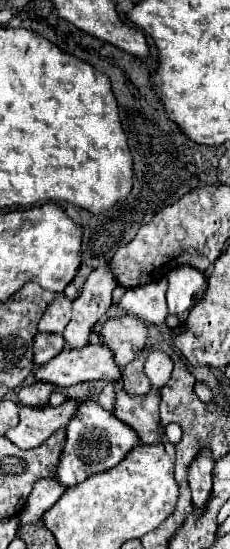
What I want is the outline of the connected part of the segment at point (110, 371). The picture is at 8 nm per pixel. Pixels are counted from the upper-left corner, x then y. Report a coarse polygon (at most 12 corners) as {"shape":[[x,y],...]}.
{"shape":[[102,346],[64,348],[34,372],[38,382],[122,382]]}

